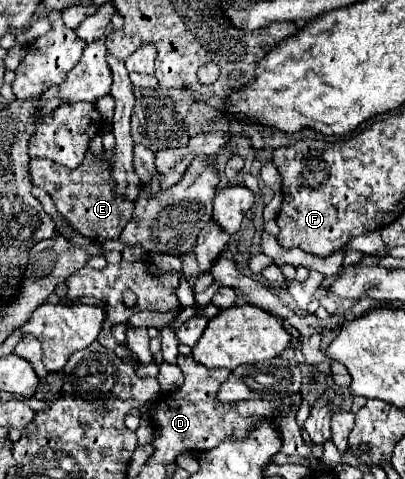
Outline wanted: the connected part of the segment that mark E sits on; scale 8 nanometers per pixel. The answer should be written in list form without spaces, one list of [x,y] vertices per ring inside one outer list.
[[[87,150],[82,166],[70,170],[62,168],[62,164],[56,164],[52,160],[30,160],[30,176],[32,182],[42,186],[56,202],[60,214],[70,220],[70,224],[88,238],[94,238],[98,242],[116,240],[124,226],[132,220],[134,214],[134,202],[120,196],[116,192],[116,182],[112,178],[112,160],[98,158]]]

